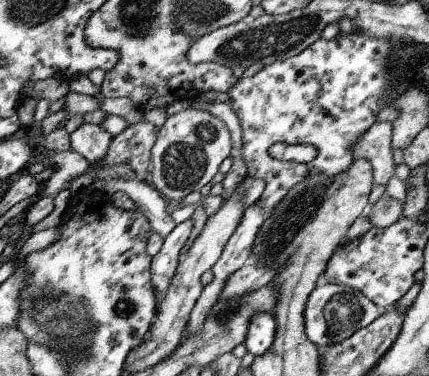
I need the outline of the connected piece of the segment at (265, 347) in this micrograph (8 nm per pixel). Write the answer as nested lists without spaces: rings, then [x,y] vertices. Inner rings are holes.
[[[255,313],[249,321],[245,348],[248,353],[261,357],[271,351],[271,345],[275,341],[277,323],[271,313]]]

